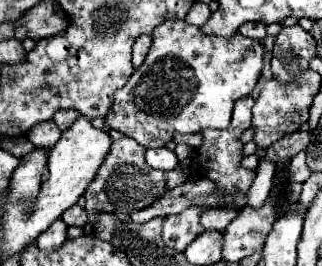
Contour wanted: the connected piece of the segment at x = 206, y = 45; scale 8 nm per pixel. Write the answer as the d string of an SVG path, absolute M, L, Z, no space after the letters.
M165 21L163 25L159 25L159 27L153 31L153 45L151 45L151 49L149 49L145 61L141 63L141 67L133 71L133 75L131 75L131 79L127 81L125 87L121 87L119 91L115 91L111 109L109 109L107 117L105 117L105 125L107 125L109 129L117 129L117 131L121 131L123 135L135 139L135 141L141 143L143 147L165 147L165 145L173 139L175 133L199 133L199 131L203 131L203 129L223 129L223 127L227 127L227 125L231 123L231 111L233 111L235 101L241 99L241 97L251 95L253 87L257 85L257 81L259 81L259 77L261 77L261 69L263 69L263 53L265 53L265 49L263 49L263 43L261 43L261 41L243 37L241 33L235 33L235 35L231 35L231 37L227 37L227 39L223 39L223 37L205 37L205 33L199 33L199 27L189 25L187 21Z

